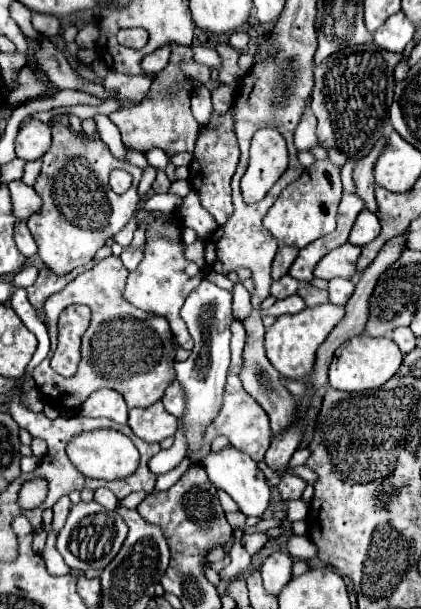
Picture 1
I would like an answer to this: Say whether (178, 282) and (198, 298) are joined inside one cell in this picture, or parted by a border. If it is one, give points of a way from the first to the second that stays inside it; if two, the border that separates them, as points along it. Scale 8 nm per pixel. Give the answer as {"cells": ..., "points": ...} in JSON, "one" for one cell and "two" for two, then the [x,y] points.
{"cells":"two","points":[[191,350],[194,347],[194,341],[187,329],[186,323],[181,319],[180,310],[185,304],[185,299],[189,296],[189,293],[205,277]]}

